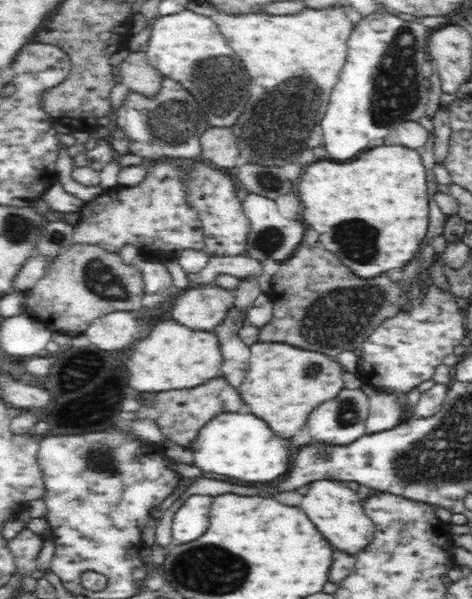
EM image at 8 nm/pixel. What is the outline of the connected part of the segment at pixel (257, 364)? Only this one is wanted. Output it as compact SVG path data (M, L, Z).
M256 343L250 347L250 368L236 390L250 413L281 438L291 438L303 428L309 414L344 390L345 369L336 358L284 343Z

